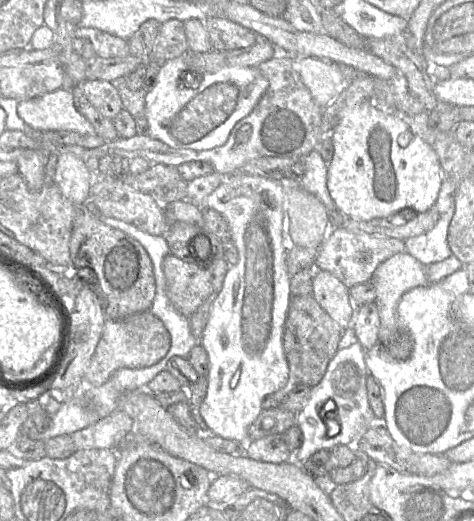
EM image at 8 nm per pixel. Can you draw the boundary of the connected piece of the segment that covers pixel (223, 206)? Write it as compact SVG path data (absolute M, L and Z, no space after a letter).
M244 174L223 176L219 187L199 207L214 209L228 222L231 241L238 250L238 262L225 276L222 289L215 295L200 344L209 358L207 394L200 407L209 432L241 443L249 441L248 429L258 417L263 400L281 389L288 379L289 367L283 348L288 311L292 300L291 275L286 258L287 240L286 185L279 180Z

